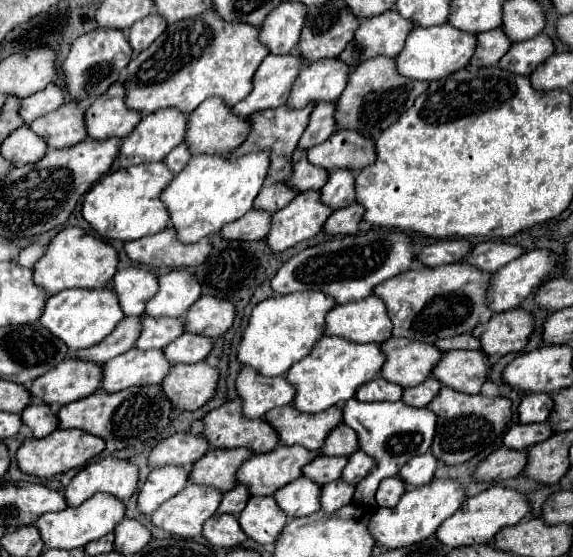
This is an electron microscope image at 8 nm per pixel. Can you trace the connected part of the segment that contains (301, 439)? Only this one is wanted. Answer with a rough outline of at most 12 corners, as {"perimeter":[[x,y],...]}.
{"perimeter":[[294,405],[264,417],[284,445],[318,451],[342,423],[342,405],[298,413]]}

